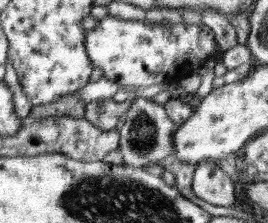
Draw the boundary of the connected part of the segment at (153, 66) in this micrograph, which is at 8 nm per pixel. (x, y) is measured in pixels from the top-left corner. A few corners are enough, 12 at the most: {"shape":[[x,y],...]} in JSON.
{"shape":[[107,16],[86,32],[121,86],[178,83],[219,53],[208,26]]}

